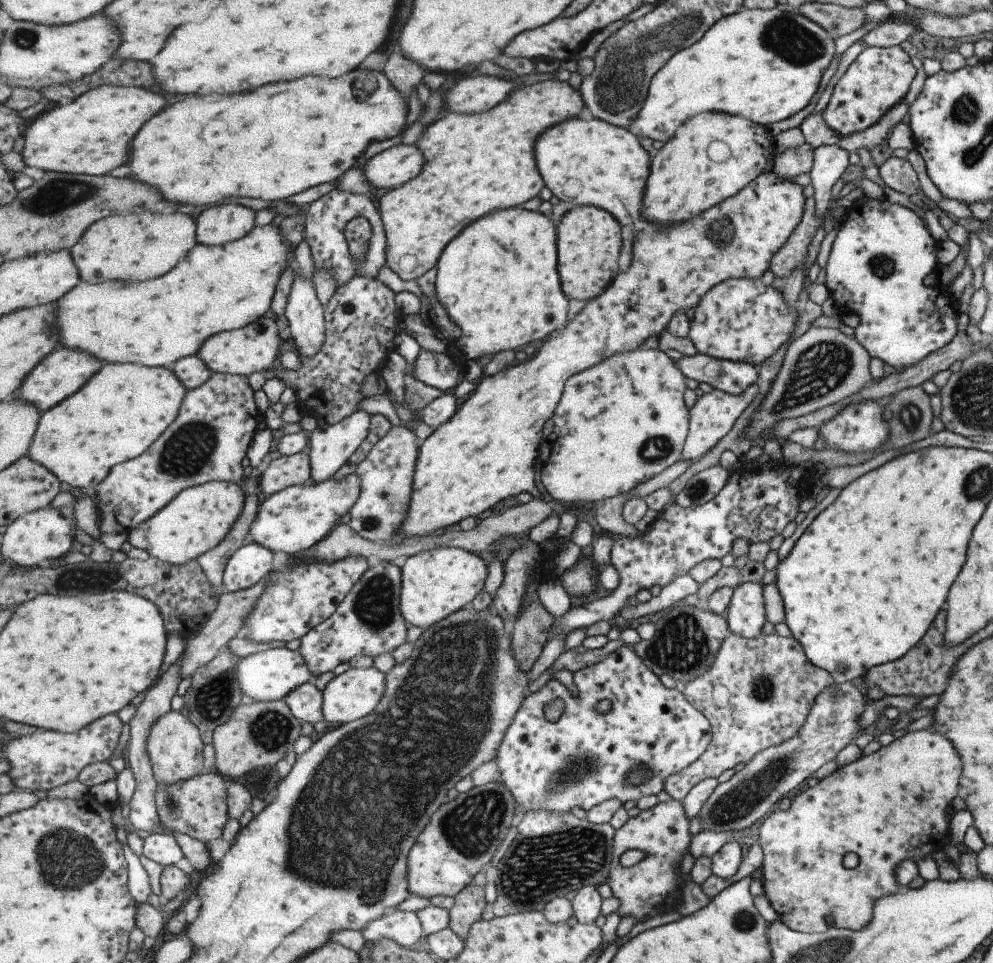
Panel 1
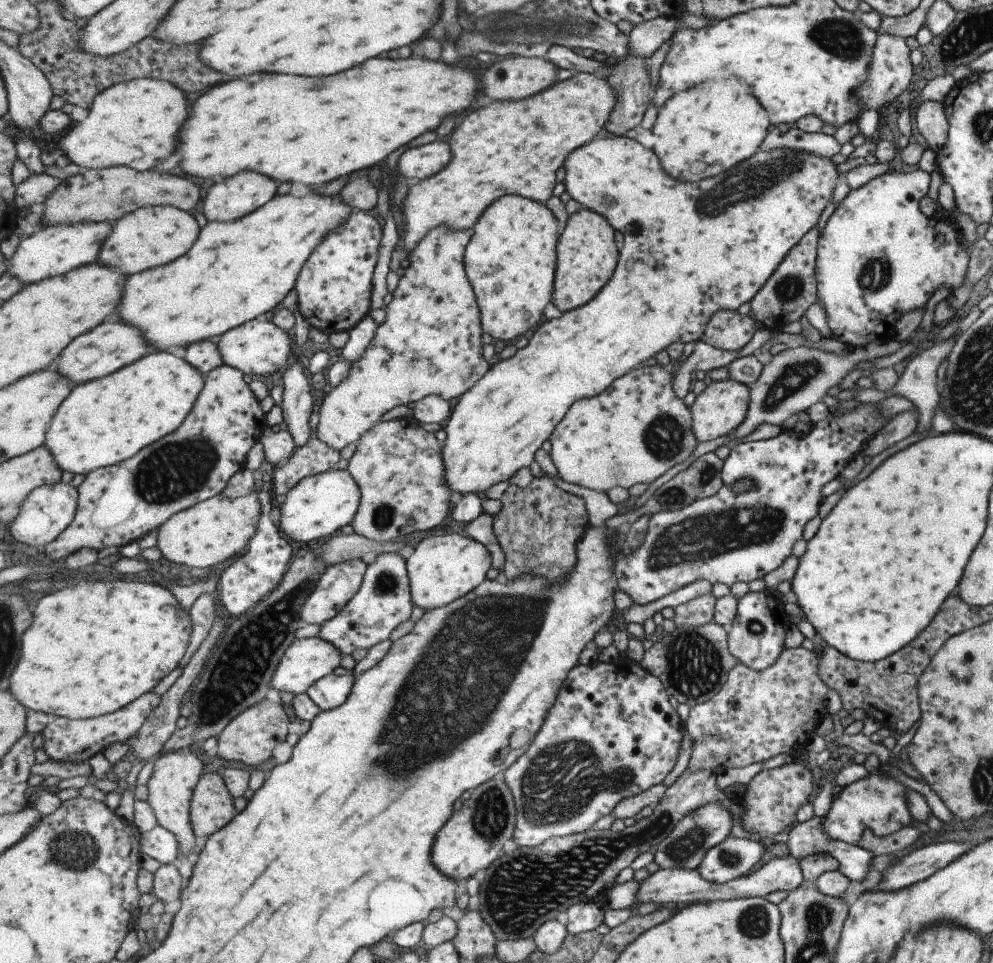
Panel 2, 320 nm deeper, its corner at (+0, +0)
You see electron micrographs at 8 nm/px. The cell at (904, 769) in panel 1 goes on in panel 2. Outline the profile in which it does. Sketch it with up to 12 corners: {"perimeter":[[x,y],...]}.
{"perimeter":[[878,769],[844,786],[823,817],[856,845],[912,820],[907,789]]}

